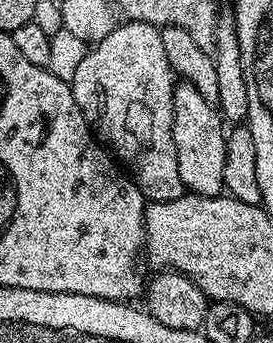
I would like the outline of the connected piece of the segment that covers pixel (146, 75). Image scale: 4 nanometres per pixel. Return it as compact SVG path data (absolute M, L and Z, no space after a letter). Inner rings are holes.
M122 21L102 42L87 50L75 69L71 85L75 104L79 104L85 119L95 124L100 141L127 167L142 196L149 202L179 200L179 196L186 193L186 188L179 176L173 139L175 75L167 60L167 48L163 48L161 30L146 22Z

